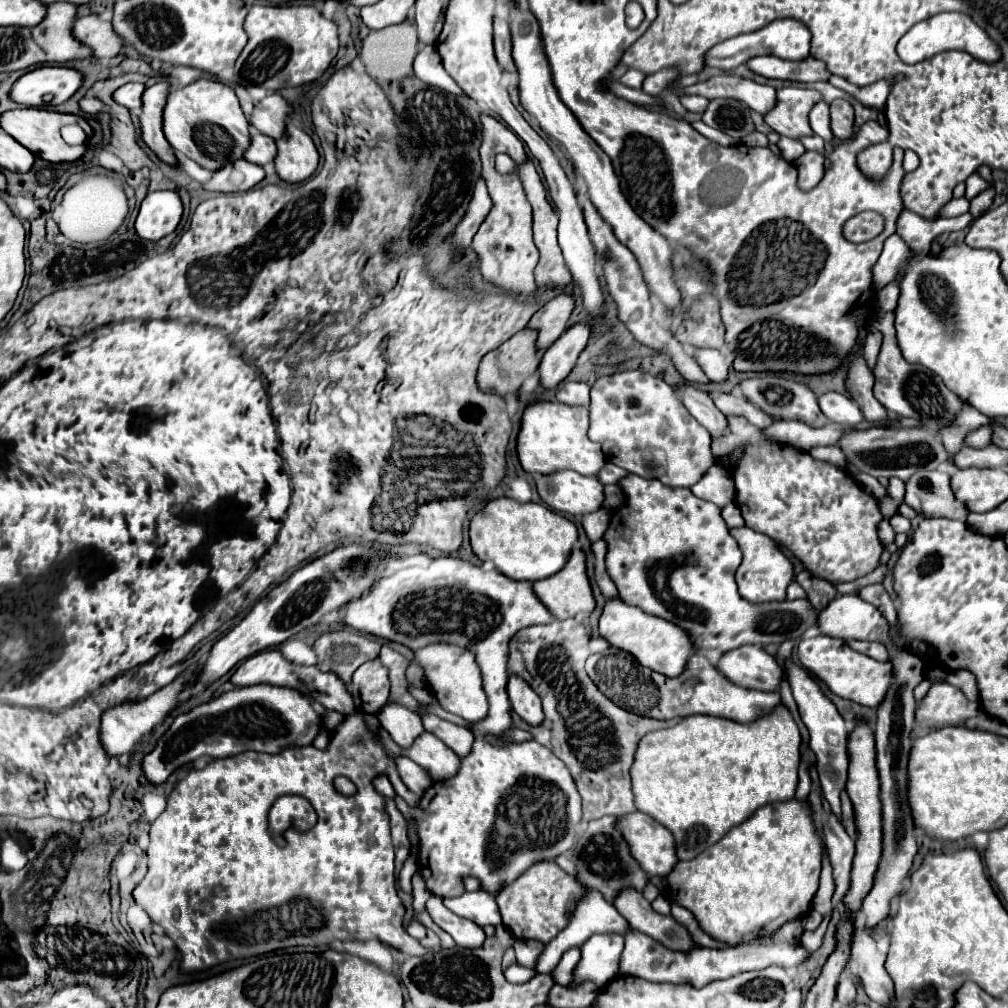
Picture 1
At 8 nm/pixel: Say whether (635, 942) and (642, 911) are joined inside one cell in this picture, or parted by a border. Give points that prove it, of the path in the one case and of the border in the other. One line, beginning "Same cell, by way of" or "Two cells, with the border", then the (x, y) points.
Two cells, with the border (634, 930), (651, 936), (654, 940), (657, 940), (657, 943), (662, 943), (673, 951), (687, 952), (695, 947)

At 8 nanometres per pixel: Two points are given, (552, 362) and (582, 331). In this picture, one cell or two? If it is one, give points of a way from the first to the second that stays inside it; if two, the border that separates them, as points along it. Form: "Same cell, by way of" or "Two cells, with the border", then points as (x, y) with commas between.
Same cell, by way of (565, 346)

